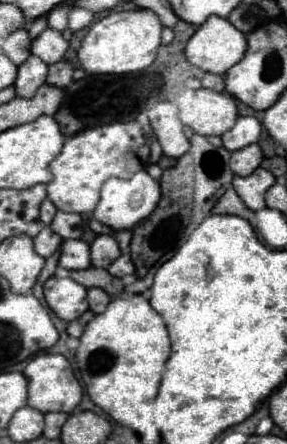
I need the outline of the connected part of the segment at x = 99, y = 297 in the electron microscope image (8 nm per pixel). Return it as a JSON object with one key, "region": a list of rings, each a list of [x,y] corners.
{"region":[[[90,288],[88,290],[88,304],[90,304],[90,310],[94,314],[104,312],[106,306],[108,306],[108,302],[110,302],[110,296],[102,288]]]}

